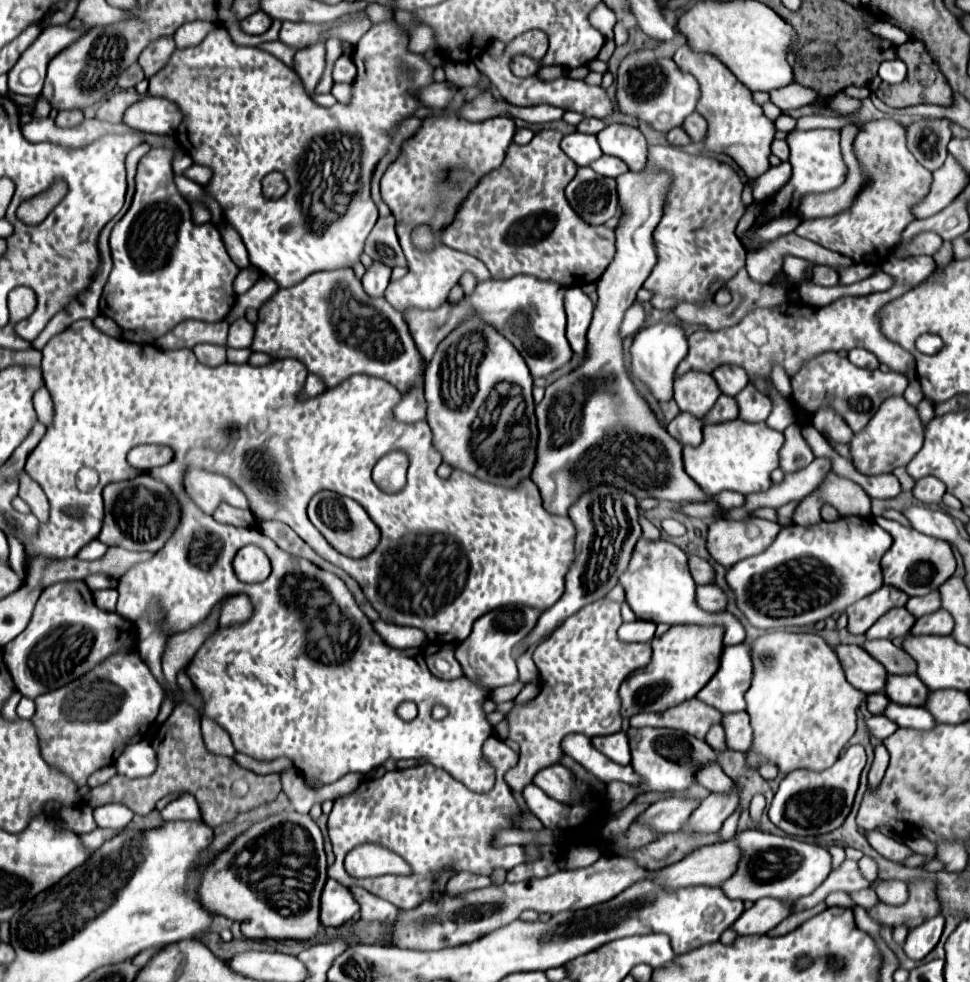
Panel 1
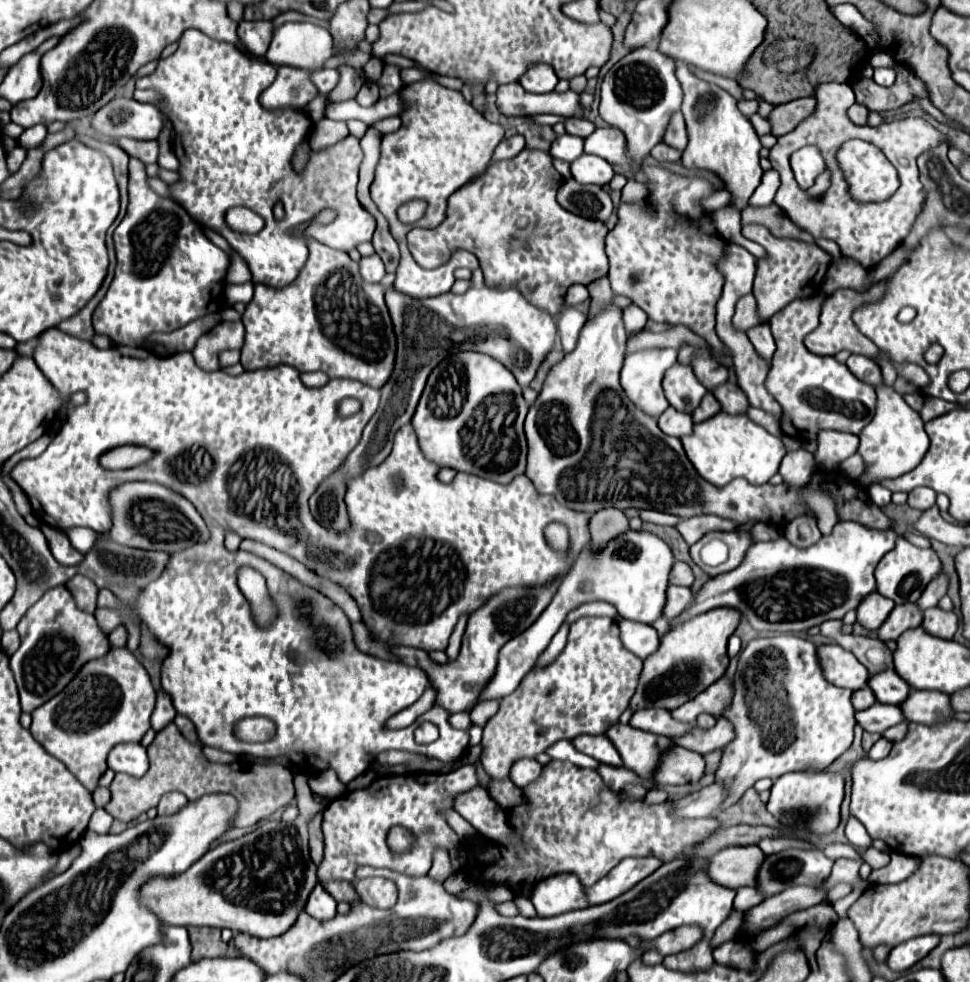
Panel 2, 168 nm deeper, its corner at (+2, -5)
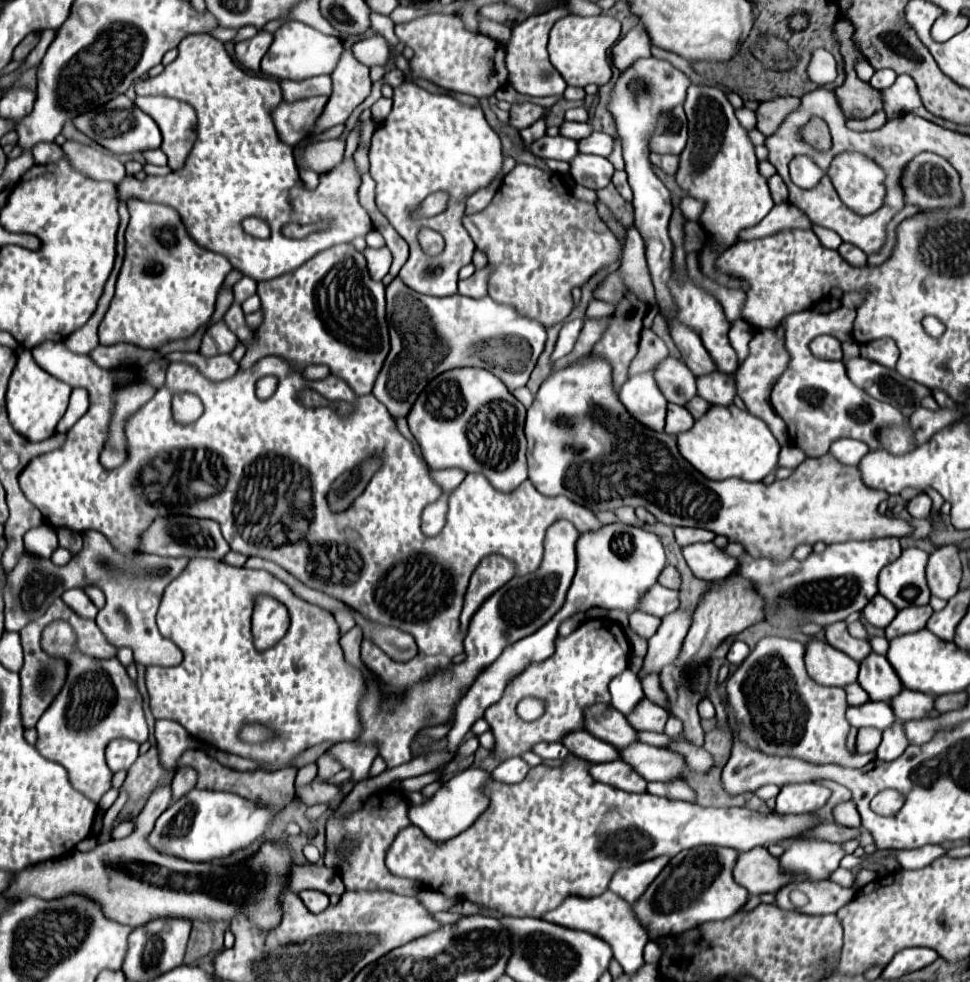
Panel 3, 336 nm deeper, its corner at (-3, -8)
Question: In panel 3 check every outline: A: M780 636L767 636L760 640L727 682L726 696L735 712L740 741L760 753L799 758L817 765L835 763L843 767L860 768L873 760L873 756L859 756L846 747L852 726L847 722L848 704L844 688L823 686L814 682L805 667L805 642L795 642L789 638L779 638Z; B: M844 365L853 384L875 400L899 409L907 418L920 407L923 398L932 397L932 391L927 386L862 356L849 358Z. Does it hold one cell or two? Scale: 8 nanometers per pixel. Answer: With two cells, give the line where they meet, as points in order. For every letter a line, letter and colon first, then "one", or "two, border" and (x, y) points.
A: one
B: one

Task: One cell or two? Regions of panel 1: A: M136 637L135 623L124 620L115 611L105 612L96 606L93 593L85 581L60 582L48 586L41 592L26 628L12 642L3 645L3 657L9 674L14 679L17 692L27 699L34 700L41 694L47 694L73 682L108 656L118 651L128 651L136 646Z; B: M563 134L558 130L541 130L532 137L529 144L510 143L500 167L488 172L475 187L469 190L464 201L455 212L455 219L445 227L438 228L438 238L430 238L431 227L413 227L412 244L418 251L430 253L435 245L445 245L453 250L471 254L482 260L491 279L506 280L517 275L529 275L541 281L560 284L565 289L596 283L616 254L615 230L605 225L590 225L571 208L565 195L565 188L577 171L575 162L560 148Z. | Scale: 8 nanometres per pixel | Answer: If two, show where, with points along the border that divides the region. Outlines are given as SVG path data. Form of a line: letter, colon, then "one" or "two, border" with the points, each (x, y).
A: one
B: one

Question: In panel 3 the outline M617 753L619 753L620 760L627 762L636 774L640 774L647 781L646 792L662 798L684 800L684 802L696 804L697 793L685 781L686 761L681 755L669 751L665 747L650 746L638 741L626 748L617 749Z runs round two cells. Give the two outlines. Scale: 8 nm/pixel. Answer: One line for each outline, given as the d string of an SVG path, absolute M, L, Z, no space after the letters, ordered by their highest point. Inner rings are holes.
M635 741L623 749L617 749L620 760L623 760L640 774L647 783L672 782L684 777L685 759L665 747L650 746Z
M685 777L672 782L649 782L647 783L646 792L662 798L684 800L684 802L693 804L696 804L697 801L697 793L685 781Z

